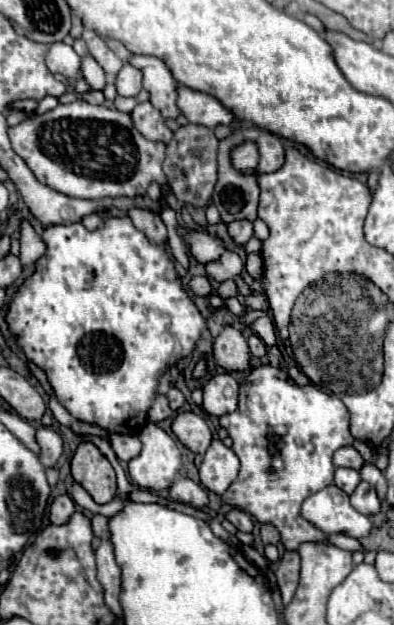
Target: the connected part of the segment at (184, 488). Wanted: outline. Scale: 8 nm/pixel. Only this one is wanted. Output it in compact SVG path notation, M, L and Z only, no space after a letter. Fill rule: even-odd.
M178 479L170 487L170 497L174 501L192 505L192 507L206 507L208 505L208 491L204 491L198 483L192 479Z

